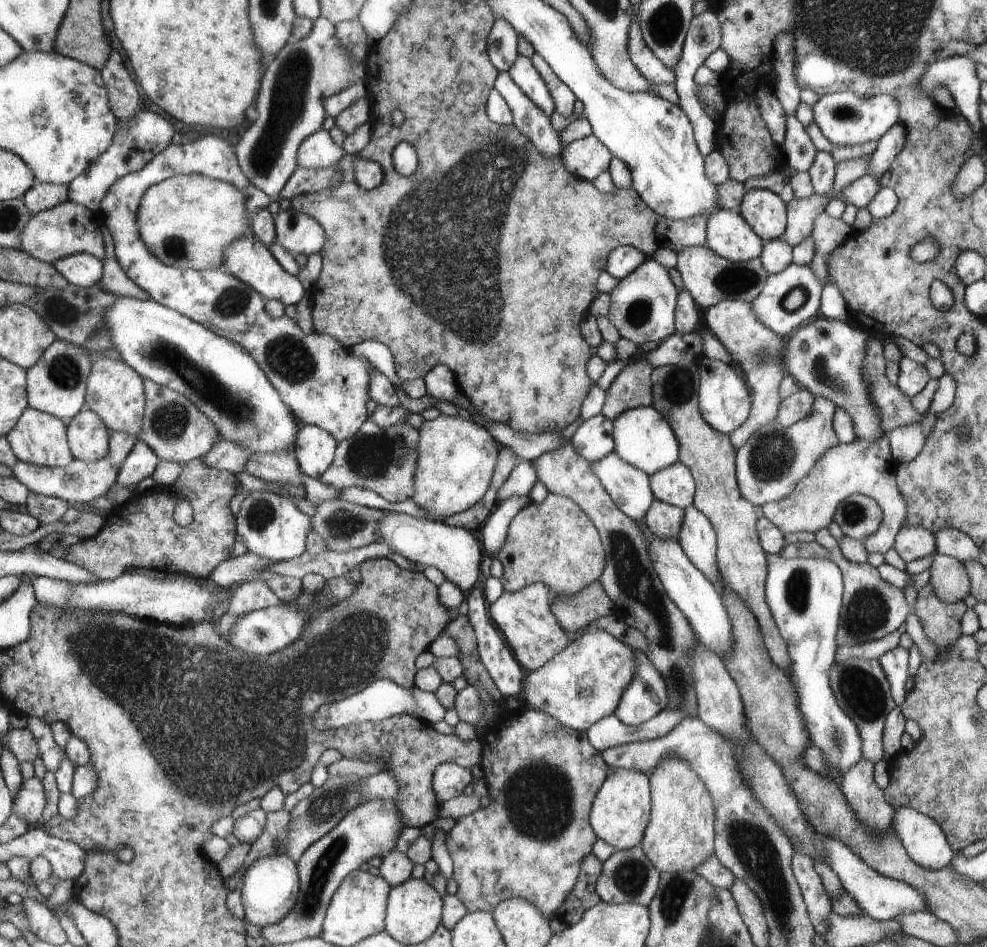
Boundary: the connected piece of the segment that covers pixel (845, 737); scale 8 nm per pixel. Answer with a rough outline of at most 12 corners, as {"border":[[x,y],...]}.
{"border":[[769,555],[766,602],[810,747],[839,781],[861,761],[830,679],[845,583],[826,558]]}

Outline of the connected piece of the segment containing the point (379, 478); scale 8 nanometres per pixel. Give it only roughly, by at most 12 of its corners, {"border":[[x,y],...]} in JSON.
{"border":[[366,422],[318,480],[388,502],[416,492],[419,430]]}

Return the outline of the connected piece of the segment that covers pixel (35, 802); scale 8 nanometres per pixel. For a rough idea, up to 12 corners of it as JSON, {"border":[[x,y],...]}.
{"border":[[26,780],[15,801],[18,818],[37,826],[49,805],[45,780]]}

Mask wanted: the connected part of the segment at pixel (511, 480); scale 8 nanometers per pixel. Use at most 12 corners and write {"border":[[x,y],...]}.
{"border":[[517,464],[502,488],[496,507],[510,496],[528,496],[536,482],[534,464]]}

